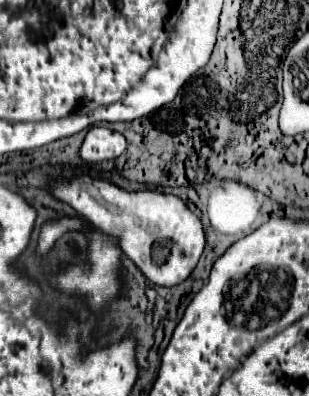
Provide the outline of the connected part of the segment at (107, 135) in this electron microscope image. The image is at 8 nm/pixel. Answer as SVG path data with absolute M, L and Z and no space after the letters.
M92 127L84 139L80 149L80 157L84 161L104 161L116 159L126 151L126 137L122 133L110 131L106 127Z

